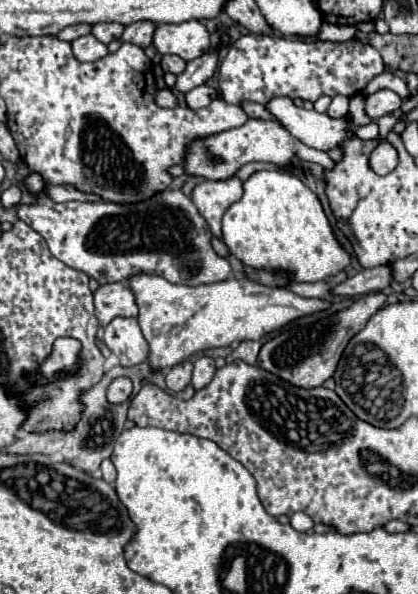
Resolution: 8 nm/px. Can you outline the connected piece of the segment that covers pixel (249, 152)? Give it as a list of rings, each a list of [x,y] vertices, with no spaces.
[[[248,120],[240,128],[230,128],[230,130],[206,136],[206,138],[192,140],[186,146],[182,168],[186,170],[188,176],[200,176],[204,180],[228,180],[248,162],[272,162],[272,164],[284,166],[292,162],[294,158],[312,160],[326,170],[332,170],[336,166],[336,162],[326,152],[308,148],[300,144],[298,140],[294,140],[282,124],[272,122],[272,120]]]

